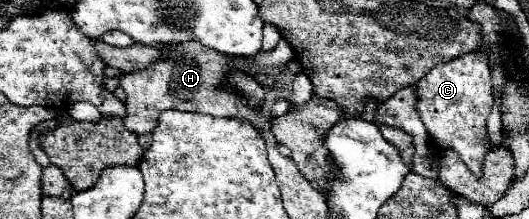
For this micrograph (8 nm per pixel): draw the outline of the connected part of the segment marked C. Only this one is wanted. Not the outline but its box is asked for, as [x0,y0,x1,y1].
[416,51,492,177]

